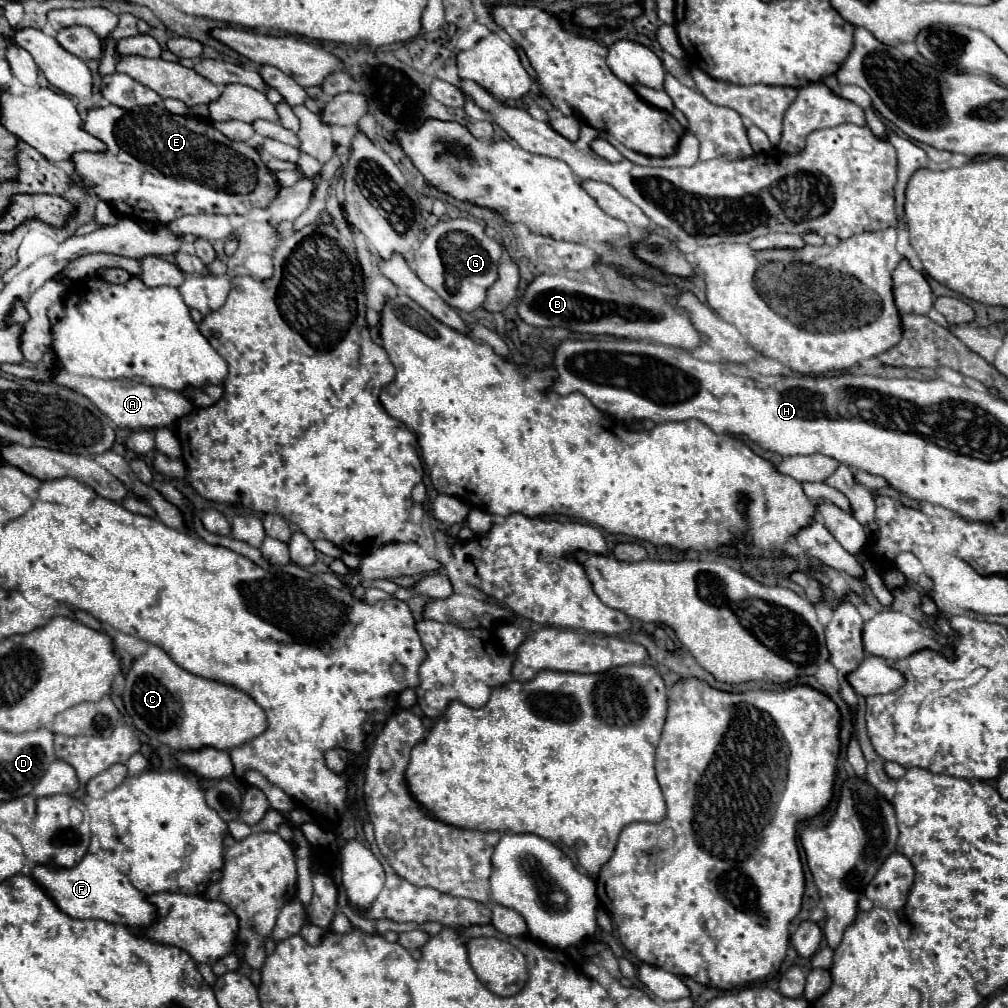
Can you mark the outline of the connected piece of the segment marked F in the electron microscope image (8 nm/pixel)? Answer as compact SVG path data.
M86 854L76 868L36 868L32 878L56 900L62 912L72 918L98 918L114 924L122 924L136 930L146 930L156 918L156 906L148 902L146 894L136 890L128 876L118 868L98 860L94 854Z

